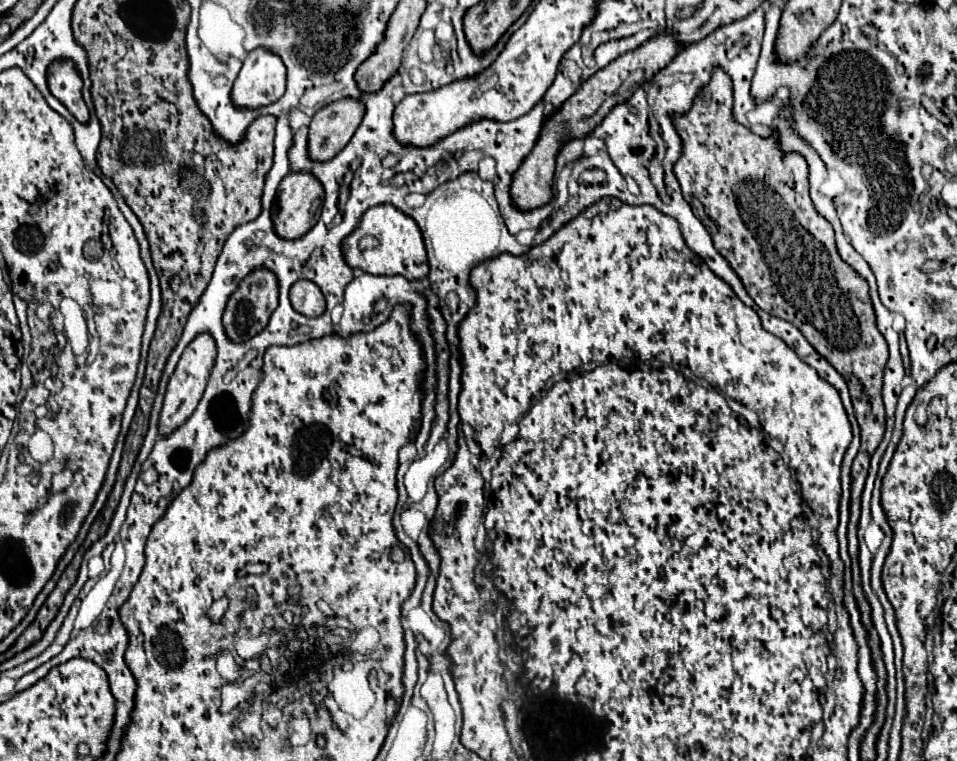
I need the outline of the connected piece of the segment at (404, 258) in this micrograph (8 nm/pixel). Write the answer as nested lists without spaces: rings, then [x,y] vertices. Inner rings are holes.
[[[380,204],[366,210],[362,220],[354,228],[354,232],[344,238],[342,254],[350,268],[362,270],[368,274],[400,274],[410,282],[424,280],[424,276],[428,274],[426,248],[424,248],[424,240],[422,240],[418,224],[404,212],[396,210],[392,204]],[[364,236],[374,236],[378,240],[378,246],[360,248],[360,240]]]

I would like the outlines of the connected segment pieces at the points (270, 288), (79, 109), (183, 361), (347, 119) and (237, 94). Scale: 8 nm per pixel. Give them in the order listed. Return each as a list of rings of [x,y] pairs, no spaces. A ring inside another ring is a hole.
[[[260,268],[258,272],[252,272],[250,276],[246,276],[246,280],[242,280],[242,284],[238,286],[238,290],[230,296],[224,318],[222,318],[222,326],[226,336],[234,342],[234,344],[242,344],[248,342],[250,338],[254,338],[256,334],[260,334],[272,312],[278,306],[278,282],[276,276],[272,272],[266,272],[264,268]]]
[[[70,58],[52,62],[48,88],[80,122],[88,122],[88,108],[82,98],[82,76]]]
[[[206,334],[198,336],[196,340],[192,340],[188,344],[188,348],[184,350],[174,374],[170,376],[168,390],[166,390],[166,396],[164,396],[164,406],[162,406],[160,422],[158,422],[158,432],[160,432],[162,438],[170,436],[176,428],[180,428],[194,414],[194,410],[196,410],[196,406],[198,406],[198,402],[202,398],[202,392],[206,388],[210,370],[214,366],[214,358],[216,358],[214,340],[210,340],[210,336],[206,336]]]
[[[338,100],[318,110],[308,126],[308,156],[316,162],[332,160],[350,142],[360,120],[358,100]]]
[[[264,48],[252,50],[232,86],[236,108],[260,108],[276,102],[286,90],[286,68],[278,56]]]

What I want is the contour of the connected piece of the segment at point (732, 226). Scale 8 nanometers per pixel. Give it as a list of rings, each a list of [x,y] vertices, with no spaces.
[[[714,68],[710,84],[694,98],[694,106],[686,116],[674,116],[674,126],[684,144],[680,160],[674,164],[674,174],[682,186],[684,198],[690,198],[692,206],[702,206],[700,212],[712,222],[710,234],[716,250],[732,266],[742,280],[746,292],[764,312],[778,316],[794,324],[806,340],[824,356],[846,380],[856,410],[856,420],[862,430],[860,452],[852,464],[852,500],[850,514],[860,514],[860,498],[868,474],[870,458],[884,436],[884,404],[882,404],[882,376],[888,362],[888,344],[876,328],[874,308],[868,296],[868,284],[846,268],[836,252],[832,226],[814,210],[808,196],[808,164],[798,154],[784,156],[776,146],[776,134],[770,138],[758,138],[750,130],[722,128],[718,112],[732,112],[732,88],[730,76],[720,68]]]

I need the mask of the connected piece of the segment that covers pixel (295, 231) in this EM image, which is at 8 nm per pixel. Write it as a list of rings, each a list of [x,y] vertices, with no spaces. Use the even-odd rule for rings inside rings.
[[[290,172],[282,184],[278,186],[276,192],[276,200],[272,206],[272,224],[274,224],[274,232],[284,238],[284,240],[296,240],[302,238],[316,222],[322,210],[322,186],[318,184],[318,180],[314,180],[312,174],[306,172]]]

